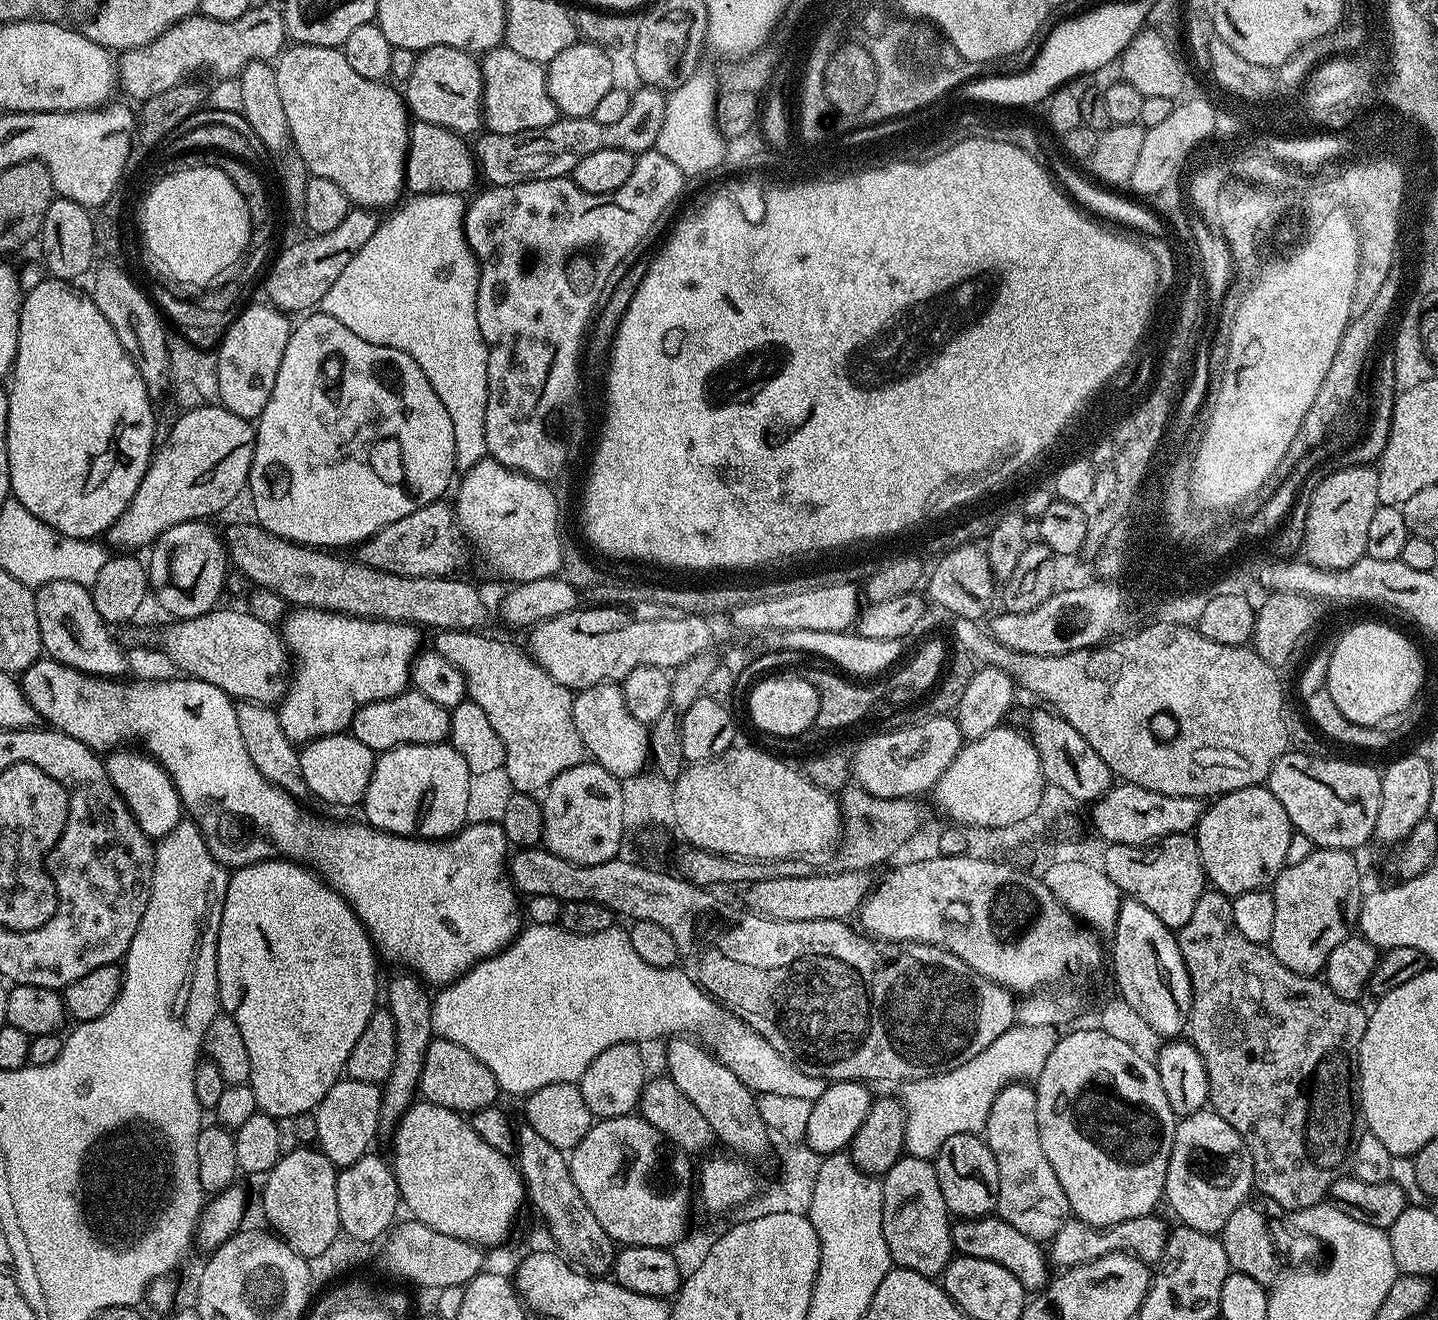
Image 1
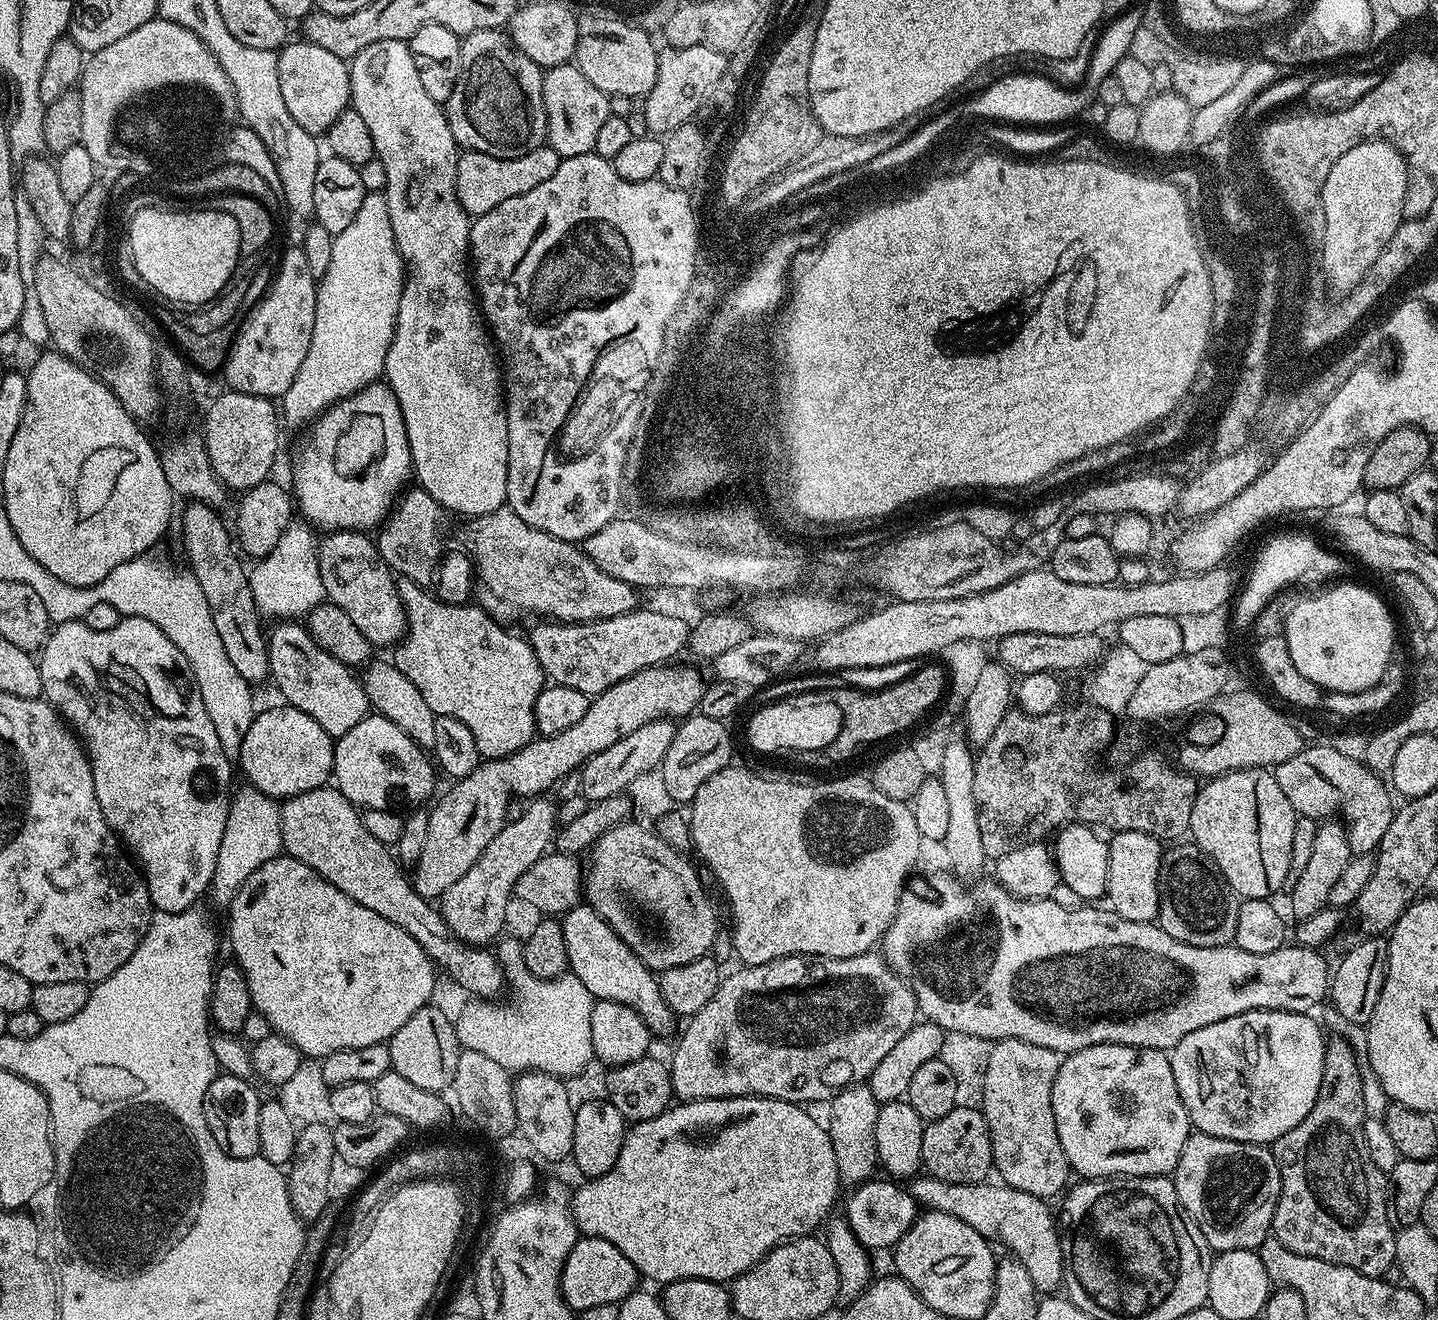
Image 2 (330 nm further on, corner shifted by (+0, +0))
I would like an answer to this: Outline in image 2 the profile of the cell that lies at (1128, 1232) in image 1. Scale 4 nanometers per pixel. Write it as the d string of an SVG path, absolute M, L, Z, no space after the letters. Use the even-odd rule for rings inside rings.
M920 1174L911 1181L910 1191L917 1205L962 1218L962 1222L974 1226L978 1234L993 1241L1001 1240L1015 1260L1026 1266L1026 1274L1030 1274L1037 1293L1055 1293L1064 1279L1064 1246L1057 1217L1048 1209L1049 1205L1034 1194L1022 1194L1022 1190L1014 1190L1003 1182L992 1183L955 1184Z

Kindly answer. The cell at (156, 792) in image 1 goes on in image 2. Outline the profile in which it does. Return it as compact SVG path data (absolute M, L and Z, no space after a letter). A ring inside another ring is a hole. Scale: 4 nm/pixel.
M126 616L118 622L118 626L114 626L114 630L90 630L90 626L80 620L55 625L47 633L38 663L44 687L43 699L60 713L82 741L94 774L94 794L98 794L102 814L113 832L126 845L127 851L138 861L144 881L148 883L153 909L156 912L186 912L195 909L196 899L209 891L212 882L214 866L218 862L218 846L222 846L222 834L226 830L226 814L233 784L232 768L228 765L231 764L230 757L222 750L222 742L218 742L218 734L214 734L214 722L210 722L210 714L206 714L206 706L202 706L202 694L196 679L192 677L192 667L186 654L182 654L182 650L178 650L178 646L174 646L174 642L170 642L170 638L158 630L158 626L154 626L154 622L141 616Z

